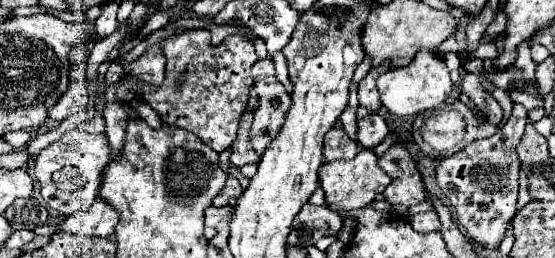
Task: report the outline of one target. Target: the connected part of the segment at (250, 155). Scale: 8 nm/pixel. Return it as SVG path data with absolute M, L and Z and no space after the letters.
M251 109L249 113L245 113L243 115L243 119L241 119L241 125L239 125L239 131L237 131L237 139L235 139L235 143L231 145L231 163L235 165L235 167L243 167L243 165L247 165L247 163L259 163L259 155L253 151L253 147L251 147L251 143L249 143L249 129L251 129L251 123L253 123L253 111L255 109Z

